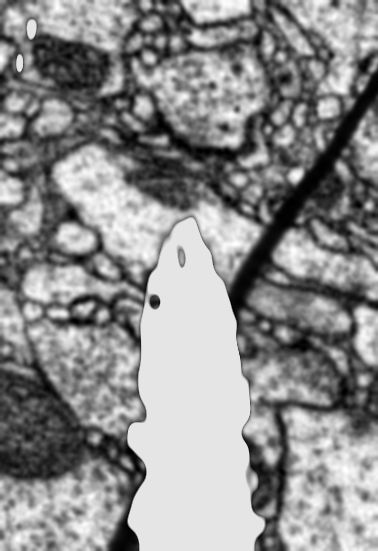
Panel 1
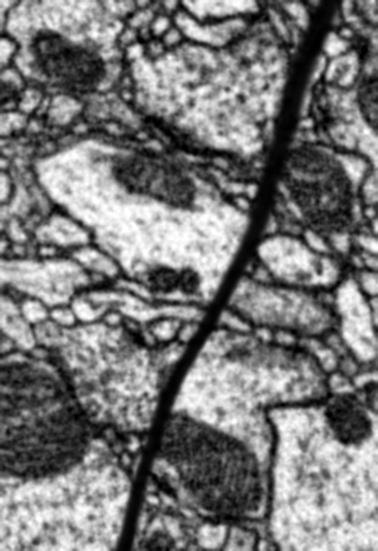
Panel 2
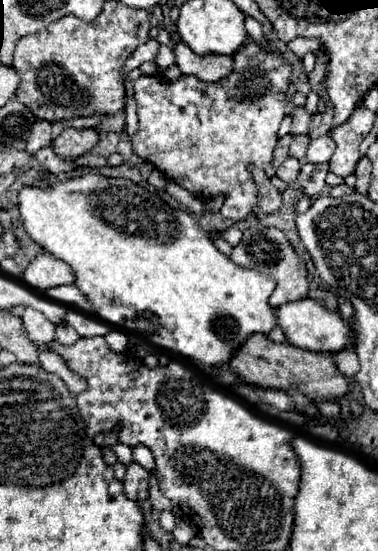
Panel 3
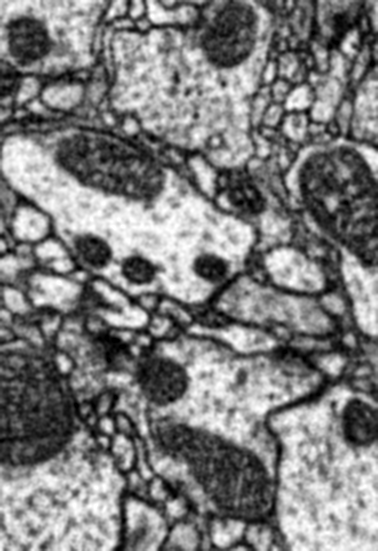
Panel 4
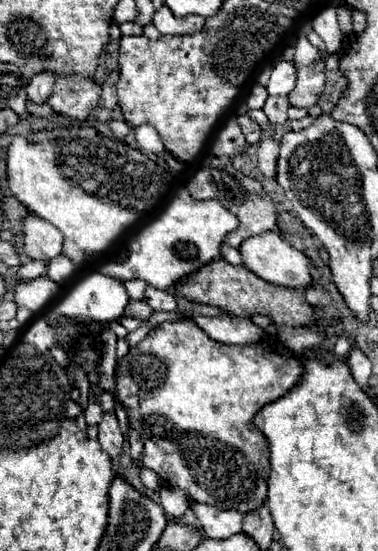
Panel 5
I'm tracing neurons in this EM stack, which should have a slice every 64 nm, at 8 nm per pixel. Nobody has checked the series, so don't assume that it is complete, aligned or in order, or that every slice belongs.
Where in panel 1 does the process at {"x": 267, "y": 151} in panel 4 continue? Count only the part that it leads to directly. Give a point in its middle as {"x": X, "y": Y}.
{"x": 260, "y": 156}

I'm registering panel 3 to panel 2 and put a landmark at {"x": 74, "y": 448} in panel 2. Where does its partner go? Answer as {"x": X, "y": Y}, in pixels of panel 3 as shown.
{"x": 69, "y": 464}

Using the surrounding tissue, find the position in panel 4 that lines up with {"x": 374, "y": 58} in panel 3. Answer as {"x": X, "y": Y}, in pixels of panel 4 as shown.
{"x": 352, "y": 6}

